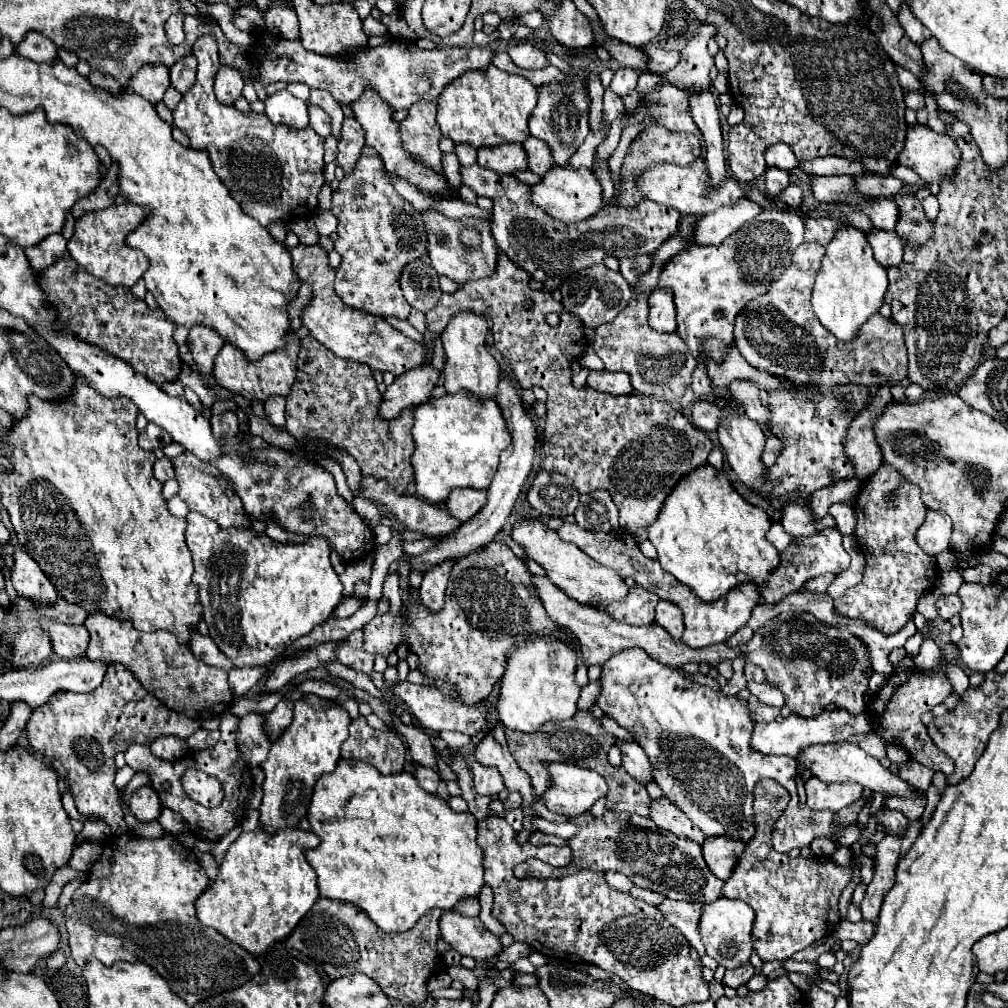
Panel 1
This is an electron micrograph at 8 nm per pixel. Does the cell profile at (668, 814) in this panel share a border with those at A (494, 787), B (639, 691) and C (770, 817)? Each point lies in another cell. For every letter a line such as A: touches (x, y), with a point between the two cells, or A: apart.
A: apart
B: touches (686, 815)
C: apart

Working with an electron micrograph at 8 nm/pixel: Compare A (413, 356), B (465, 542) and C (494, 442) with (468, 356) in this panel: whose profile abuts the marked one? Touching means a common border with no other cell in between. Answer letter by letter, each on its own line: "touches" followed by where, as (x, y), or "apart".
A: apart
B: touches (498, 385)
C: touches (471, 392)

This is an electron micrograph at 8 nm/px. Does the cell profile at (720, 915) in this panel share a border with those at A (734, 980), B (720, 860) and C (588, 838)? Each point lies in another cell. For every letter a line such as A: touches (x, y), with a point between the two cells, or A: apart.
A: touches (739, 965)
B: apart
C: touches (712, 900)

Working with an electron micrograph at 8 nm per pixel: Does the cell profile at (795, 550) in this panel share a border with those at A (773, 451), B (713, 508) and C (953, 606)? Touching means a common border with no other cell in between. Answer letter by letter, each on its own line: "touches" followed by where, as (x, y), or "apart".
A: apart
B: touches (772, 570)
C: apart

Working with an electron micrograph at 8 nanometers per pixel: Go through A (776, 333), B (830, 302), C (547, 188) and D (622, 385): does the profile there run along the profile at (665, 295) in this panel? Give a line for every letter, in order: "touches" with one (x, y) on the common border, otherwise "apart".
A: apart
B: apart
C: apart
D: apart

